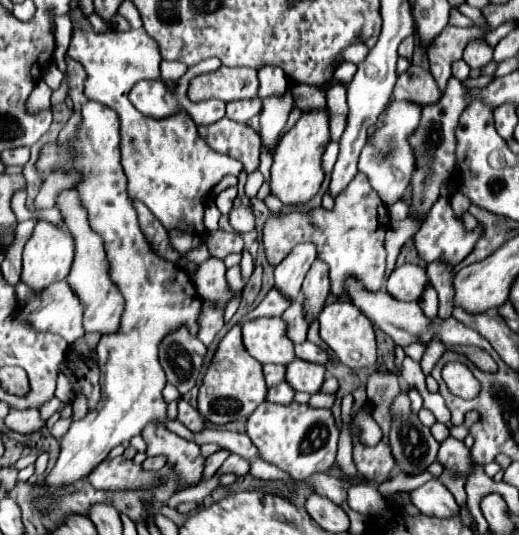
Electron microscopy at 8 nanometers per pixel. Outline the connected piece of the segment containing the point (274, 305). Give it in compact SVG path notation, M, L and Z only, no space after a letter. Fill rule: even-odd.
M270 289L270 293L262 299L262 303L246 317L246 319L256 319L256 317L274 317L282 315L290 307L290 297L282 297L278 289Z

